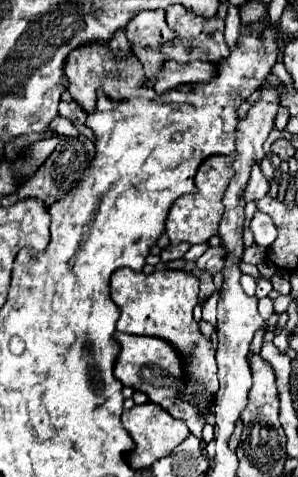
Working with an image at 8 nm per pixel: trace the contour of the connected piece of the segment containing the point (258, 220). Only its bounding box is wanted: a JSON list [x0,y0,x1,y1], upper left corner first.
[250,212,276,248]

